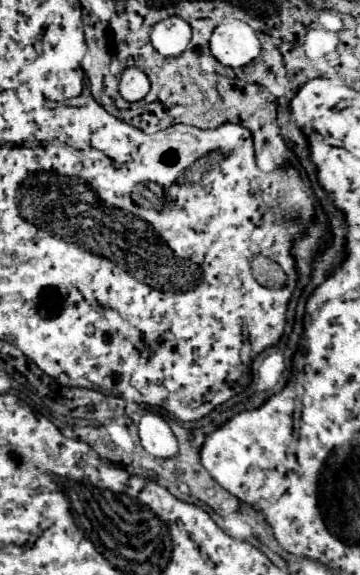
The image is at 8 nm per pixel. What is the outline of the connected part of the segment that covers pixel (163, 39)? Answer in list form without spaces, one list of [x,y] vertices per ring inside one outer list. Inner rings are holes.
[[[170,16],[152,26],[150,42],[162,56],[178,56],[190,42],[190,24],[180,16]]]

